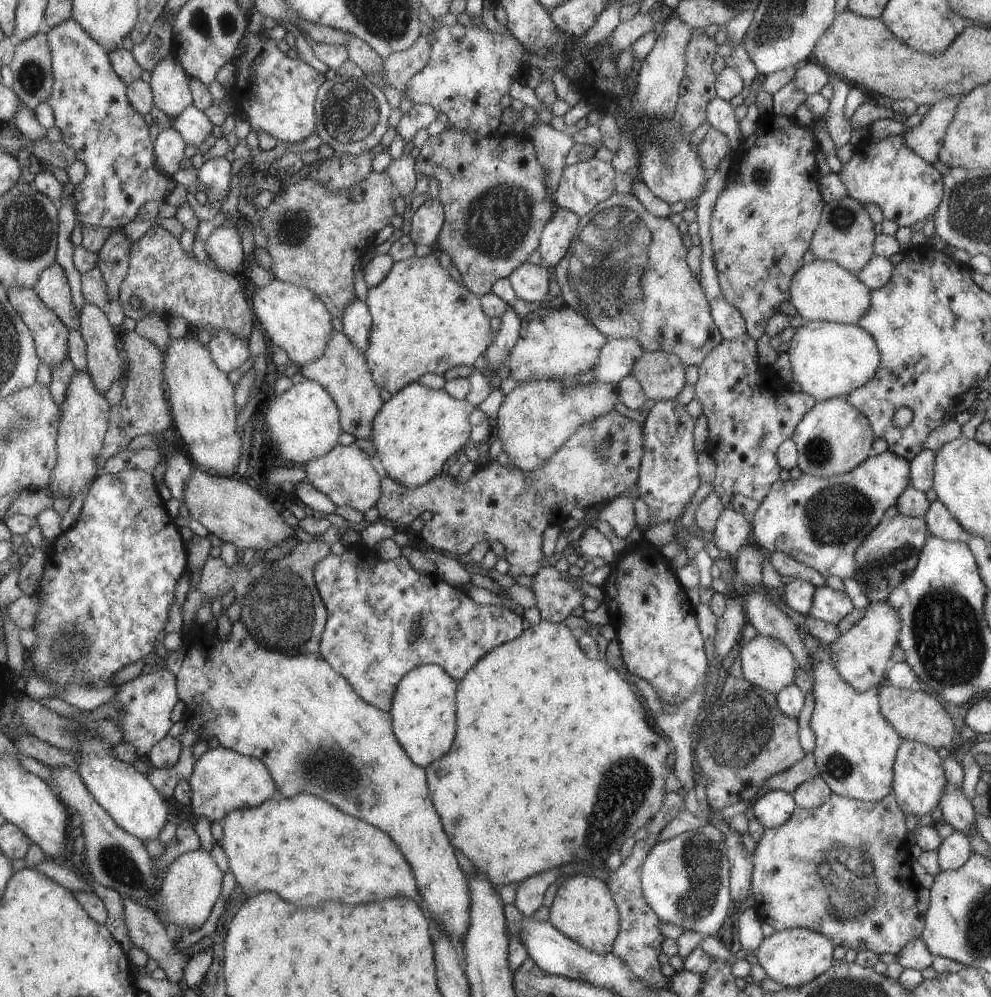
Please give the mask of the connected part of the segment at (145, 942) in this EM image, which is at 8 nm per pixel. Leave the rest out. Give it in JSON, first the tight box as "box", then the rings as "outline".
{"box":[124,897,188,981],"outline":[[[131,897],[124,900],[124,907],[132,946],[141,948],[149,958],[155,960],[169,980],[183,981],[182,971],[188,955],[184,951],[174,952],[176,938],[170,939],[154,912]]]}

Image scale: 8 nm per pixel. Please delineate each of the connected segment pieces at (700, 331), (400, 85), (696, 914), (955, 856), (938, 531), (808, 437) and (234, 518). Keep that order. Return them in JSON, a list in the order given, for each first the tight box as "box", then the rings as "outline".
[{"box":[550,192,723,366],"outline":[[[614,192],[579,217],[567,252],[550,271],[556,276],[562,306],[583,315],[607,338],[634,338],[644,352],[662,350],[678,356],[685,366],[697,366],[723,338],[711,318],[700,282],[685,264],[685,248],[669,219],[655,218],[631,193]]]},{"box":[383,36,430,92],"outline":[[[419,36],[409,48],[384,58],[383,84],[403,92],[407,81],[426,66],[430,58],[430,48],[428,36]]]},{"box":[642,822,731,937],"outline":[[[705,822],[702,827],[656,842],[650,848],[642,864],[642,895],[661,922],[675,924],[675,926],[683,928],[683,931],[699,932],[704,937],[717,936],[717,928],[727,918],[727,910],[731,904],[730,880],[727,880],[730,878],[730,866],[727,866],[725,847],[722,832],[709,822]]]},{"box":[936,830,973,872],"outline":[[[955,830],[939,843],[936,851],[940,872],[959,868],[973,853],[967,837]]]},{"box":[922,500,971,544],"outline":[[[939,500],[931,502],[930,508],[922,517],[929,535],[965,544],[971,538],[971,534],[958,523],[958,520],[955,520],[946,505],[941,504]]]},{"box":[790,397,873,477],"outline":[[[833,397],[818,401],[795,425],[790,439],[798,449],[798,468],[812,477],[830,477],[849,472],[869,454],[873,444],[873,426],[859,409],[845,398]]]},{"box":[183,470,295,552],"outline":[[[193,470],[183,491],[183,502],[190,518],[197,520],[208,532],[239,550],[251,548],[266,552],[294,535],[295,527],[287,525],[279,512],[261,494],[245,481],[231,476],[212,475],[207,471]]]}]

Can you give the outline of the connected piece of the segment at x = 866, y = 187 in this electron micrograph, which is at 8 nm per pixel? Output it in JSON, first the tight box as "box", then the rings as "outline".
{"box":[837,135,942,226],"outline":[[[899,135],[889,136],[879,142],[872,142],[869,137],[858,142],[854,147],[853,155],[849,161],[841,165],[837,175],[846,188],[847,196],[860,203],[874,202],[879,206],[883,218],[893,220],[897,226],[911,226],[918,220],[931,218],[935,207],[942,202],[942,176],[938,174],[931,164],[919,158],[911,149],[903,144]]]}

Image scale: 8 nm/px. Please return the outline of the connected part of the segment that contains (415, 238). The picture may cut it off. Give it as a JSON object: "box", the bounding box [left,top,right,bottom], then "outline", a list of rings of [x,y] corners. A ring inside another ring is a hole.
{"box":[405,199,444,247],"outline":[[[427,199],[413,211],[410,222],[405,226],[413,244],[430,247],[437,241],[438,232],[444,223],[444,213],[441,203]]]}

